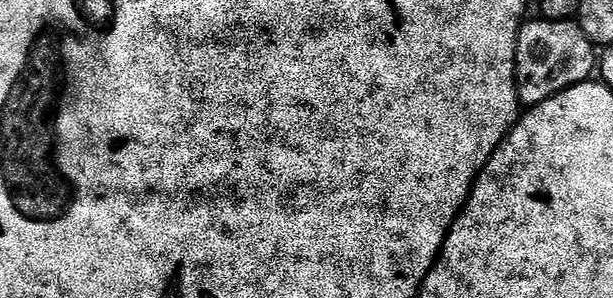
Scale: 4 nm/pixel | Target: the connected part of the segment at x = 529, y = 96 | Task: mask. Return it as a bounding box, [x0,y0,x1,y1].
[517,20,595,106]

